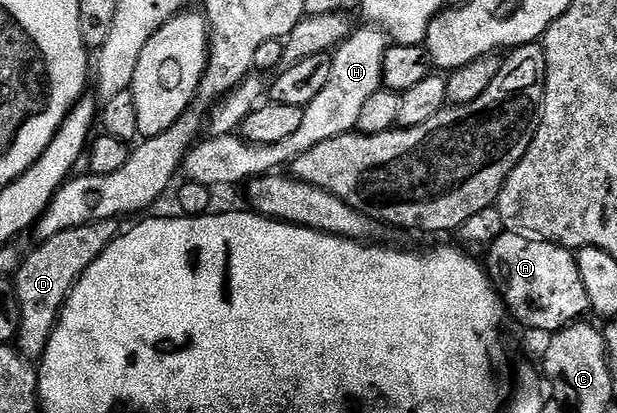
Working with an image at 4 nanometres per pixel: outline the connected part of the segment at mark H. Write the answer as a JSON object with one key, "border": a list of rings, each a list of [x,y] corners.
{"border":[[[377,27],[355,28],[350,36],[333,50],[332,76],[328,78],[328,87],[304,107],[304,119],[296,130],[296,135],[283,139],[280,143],[252,143],[240,135],[224,137],[207,136],[207,141],[199,140],[194,148],[182,160],[181,172],[185,180],[204,183],[211,187],[217,185],[238,185],[249,183],[256,177],[277,174],[285,167],[293,166],[304,151],[312,151],[316,143],[324,139],[336,139],[345,133],[357,130],[360,110],[371,95],[382,88],[382,63],[388,38]]]}

